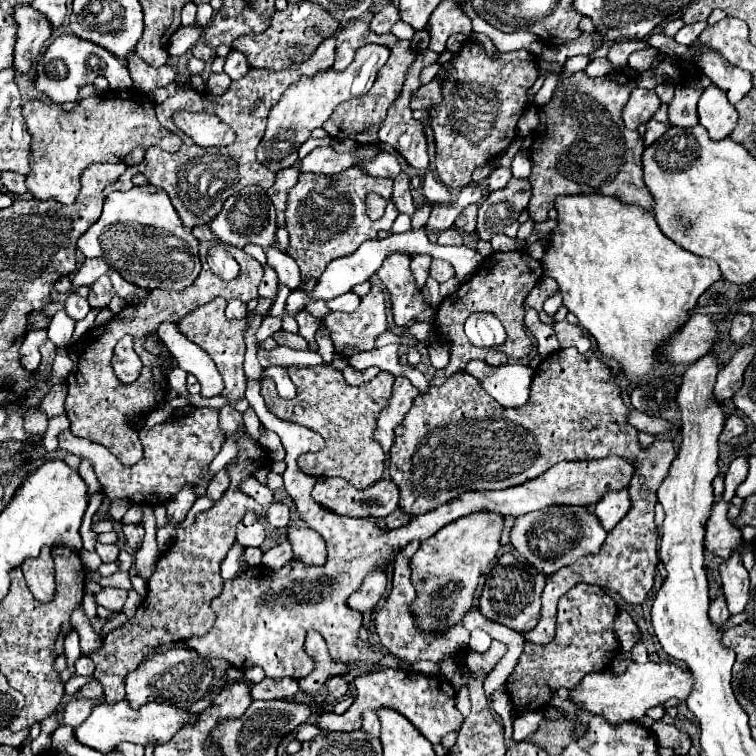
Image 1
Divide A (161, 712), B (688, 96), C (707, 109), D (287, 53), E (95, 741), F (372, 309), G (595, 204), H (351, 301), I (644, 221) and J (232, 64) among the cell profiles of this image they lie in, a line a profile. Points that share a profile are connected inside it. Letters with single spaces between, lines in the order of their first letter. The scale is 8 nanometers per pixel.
A E
B
C
D
F
G I
H
J

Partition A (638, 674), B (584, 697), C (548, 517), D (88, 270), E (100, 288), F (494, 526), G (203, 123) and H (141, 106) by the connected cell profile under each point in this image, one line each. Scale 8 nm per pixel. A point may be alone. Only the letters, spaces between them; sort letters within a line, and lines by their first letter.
A B
C
D
E
F
G
H

